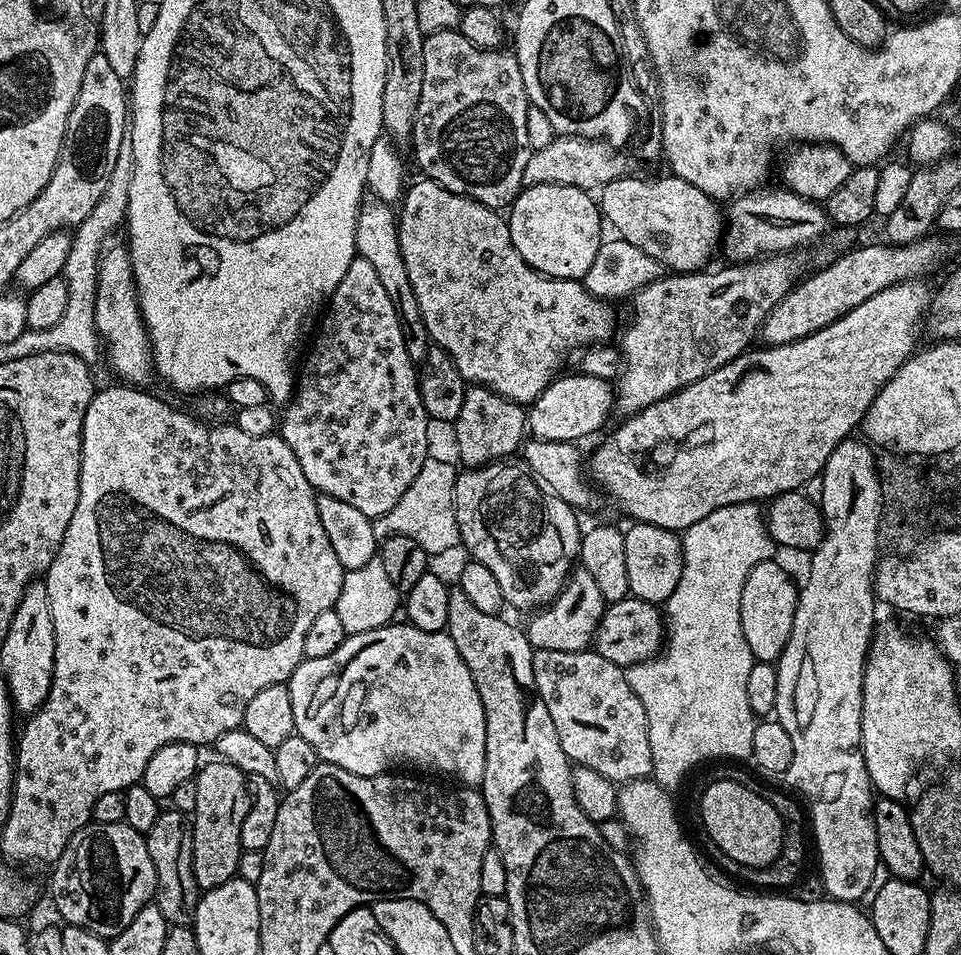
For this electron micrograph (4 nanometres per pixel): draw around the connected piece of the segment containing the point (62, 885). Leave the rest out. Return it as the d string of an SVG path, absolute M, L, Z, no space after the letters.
M89 822L85 828L80 828L70 838L70 842L57 858L52 872L52 900L60 911L64 924L82 926L94 934L105 938L117 936L155 897L156 871L154 862L150 862L148 841L139 832L135 832L128 824L98 824Z

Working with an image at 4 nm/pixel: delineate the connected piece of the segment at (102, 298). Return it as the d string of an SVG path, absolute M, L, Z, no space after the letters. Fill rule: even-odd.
M109 242L100 251L100 269L98 270L98 294L94 302L94 322L96 323L96 335L102 341L102 348L108 351L108 360L112 368L121 376L123 383L128 386L147 385L148 379L154 376L154 361L152 359L152 346L148 342L148 331L144 325L144 319L140 313L140 303L136 293L134 282L134 270L132 259L127 247L123 243Z

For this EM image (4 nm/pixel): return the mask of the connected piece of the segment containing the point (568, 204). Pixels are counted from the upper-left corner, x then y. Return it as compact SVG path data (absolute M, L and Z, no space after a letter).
M543 184L527 186L517 194L506 212L514 250L536 272L563 280L583 281L602 243L602 213L587 191L574 186Z

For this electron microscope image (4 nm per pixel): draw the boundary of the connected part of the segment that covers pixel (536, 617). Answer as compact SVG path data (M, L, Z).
M582 566L573 567L564 589L552 599L552 603L531 613L526 623L526 635L535 650L566 650L587 652L593 647L596 631L604 613L606 602L602 590L594 582L590 570Z

